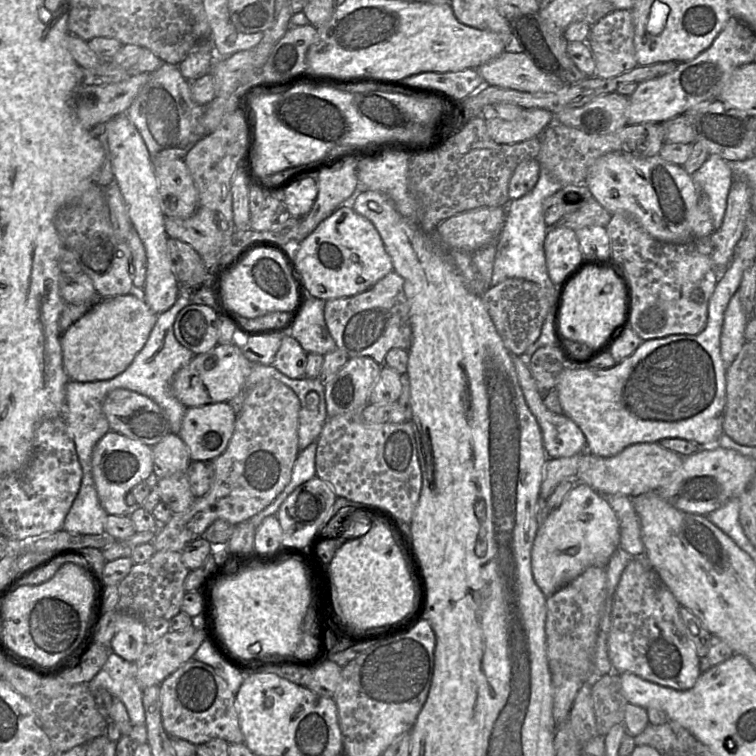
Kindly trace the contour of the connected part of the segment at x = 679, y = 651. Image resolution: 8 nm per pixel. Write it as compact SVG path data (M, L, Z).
M645 556L633 558L622 572L612 608L607 644L614 673L632 673L678 691L692 688L701 674L700 658L687 638L680 608Z

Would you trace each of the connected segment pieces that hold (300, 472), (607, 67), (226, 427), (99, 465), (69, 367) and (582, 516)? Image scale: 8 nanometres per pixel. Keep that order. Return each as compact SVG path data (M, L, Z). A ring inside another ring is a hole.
M314 441L298 453L292 468L289 483L270 505L268 505L258 514L252 516L247 521L250 521L250 523L257 528L262 523L264 518L267 516L276 515L281 504L296 487L316 477L316 450L317 441Z
M614 9L591 25L586 43L595 60L596 76L611 78L638 65L633 38L630 9Z
M227 402L187 408L178 433L189 450L191 461L212 461L221 455L233 435L236 414Z
M109 431L94 447L92 474L101 506L108 515L129 516L138 507L125 503L126 494L153 472L152 447Z
M140 292L97 297L93 307L61 336L64 371L69 381L87 383L109 380L122 373L143 348L157 321Z
M576 481L562 504L539 526L531 550L534 581L548 598L592 566L606 567L620 545L618 518L605 497Z

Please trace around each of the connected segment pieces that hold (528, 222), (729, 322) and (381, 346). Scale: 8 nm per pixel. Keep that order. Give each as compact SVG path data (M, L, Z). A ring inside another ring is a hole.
M540 167L540 175L533 190L521 198L510 200L502 231L496 241L491 286L508 278L521 278L539 284L546 289L556 289L551 281L544 252L544 241L548 227L544 220L543 201L558 191L562 185Z
M739 292L730 299L724 313L721 332L721 356L726 367L729 367L746 343L744 332L749 317L743 310Z
M394 271L362 293L326 301L324 318L337 349L343 350L349 358L371 357L383 365L385 356L391 349L408 350L411 346L412 330L404 281Z

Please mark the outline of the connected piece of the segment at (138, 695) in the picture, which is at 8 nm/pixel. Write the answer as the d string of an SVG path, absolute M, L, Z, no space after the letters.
M110 652L106 663L87 686L92 693L98 689L105 689L113 698L118 698L124 704L132 726L145 724L143 689L136 680L135 663L125 661L114 652Z

